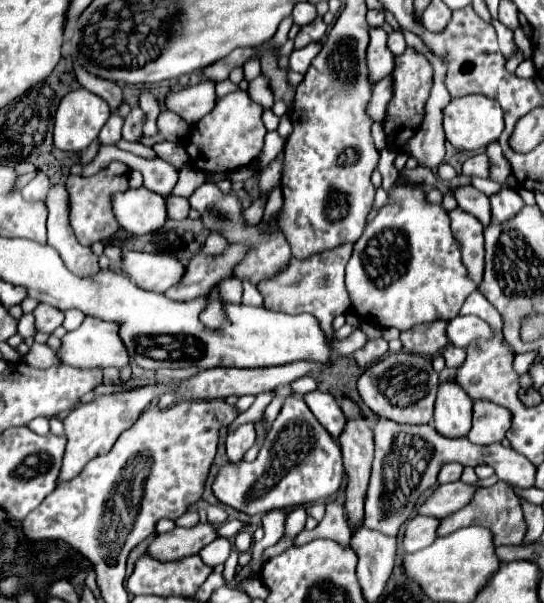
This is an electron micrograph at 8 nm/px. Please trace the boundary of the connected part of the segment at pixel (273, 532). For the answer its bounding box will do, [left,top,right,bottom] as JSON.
[250,511,289,579]

